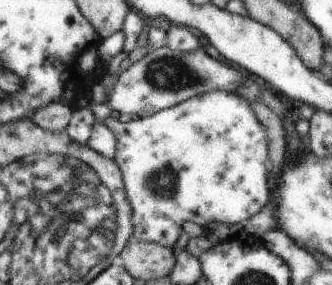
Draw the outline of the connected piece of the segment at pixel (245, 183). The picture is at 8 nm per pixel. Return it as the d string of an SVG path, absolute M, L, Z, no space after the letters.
M226 90L208 92L151 116L123 118L111 114L104 121L118 140L114 159L122 170L138 242L161 243L172 249L179 244L179 236L185 233L184 224L187 222L246 224L272 200L266 128L259 122L251 102L238 93Z

